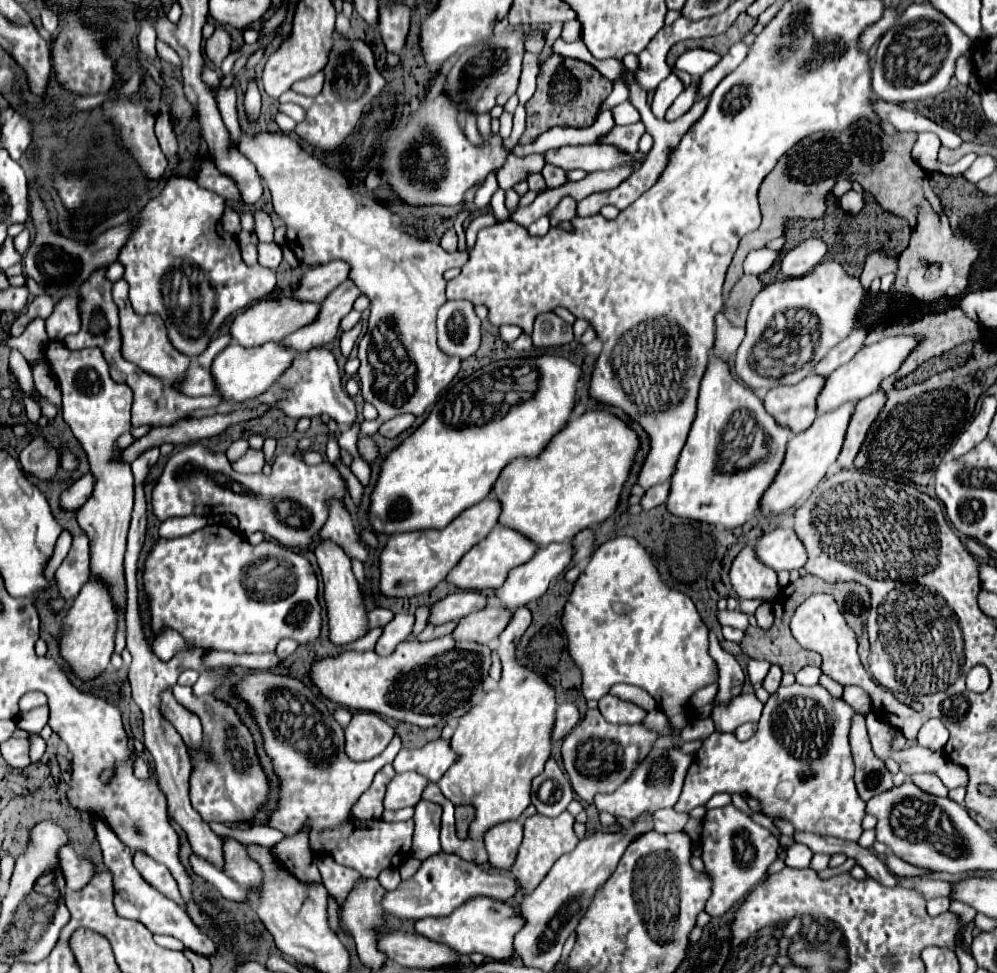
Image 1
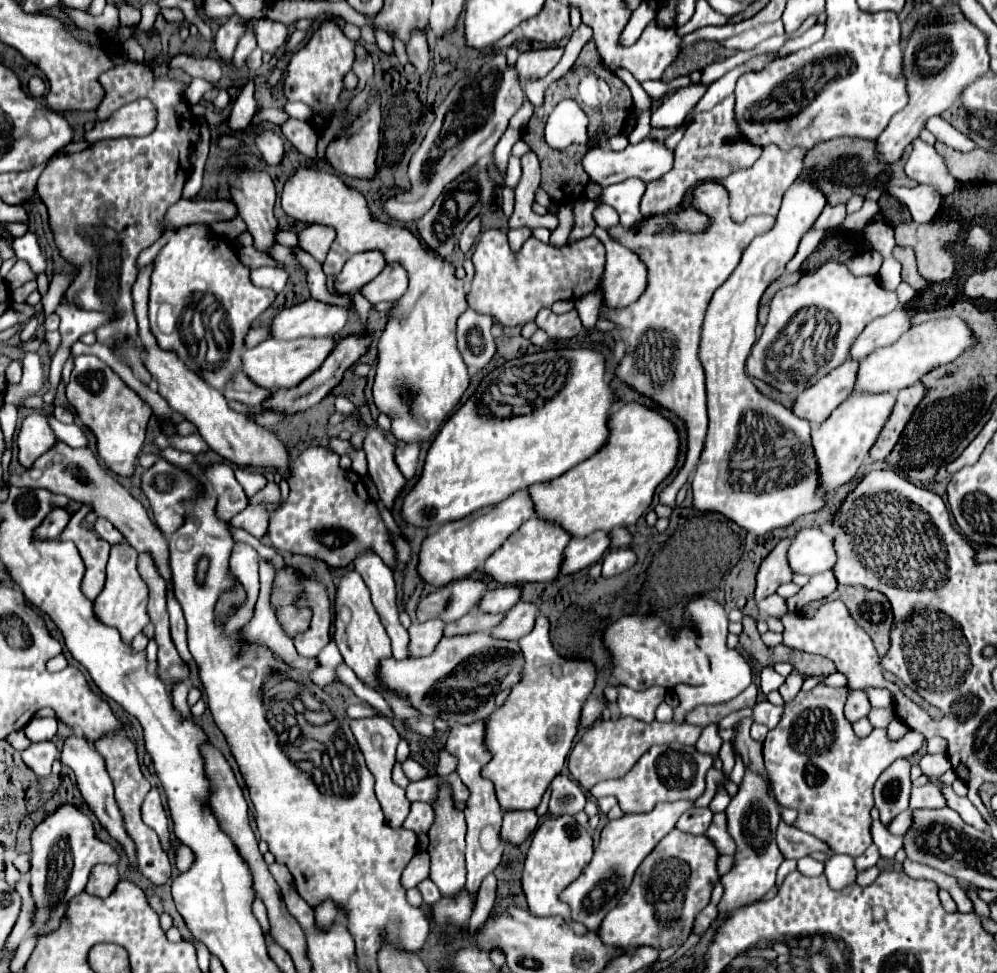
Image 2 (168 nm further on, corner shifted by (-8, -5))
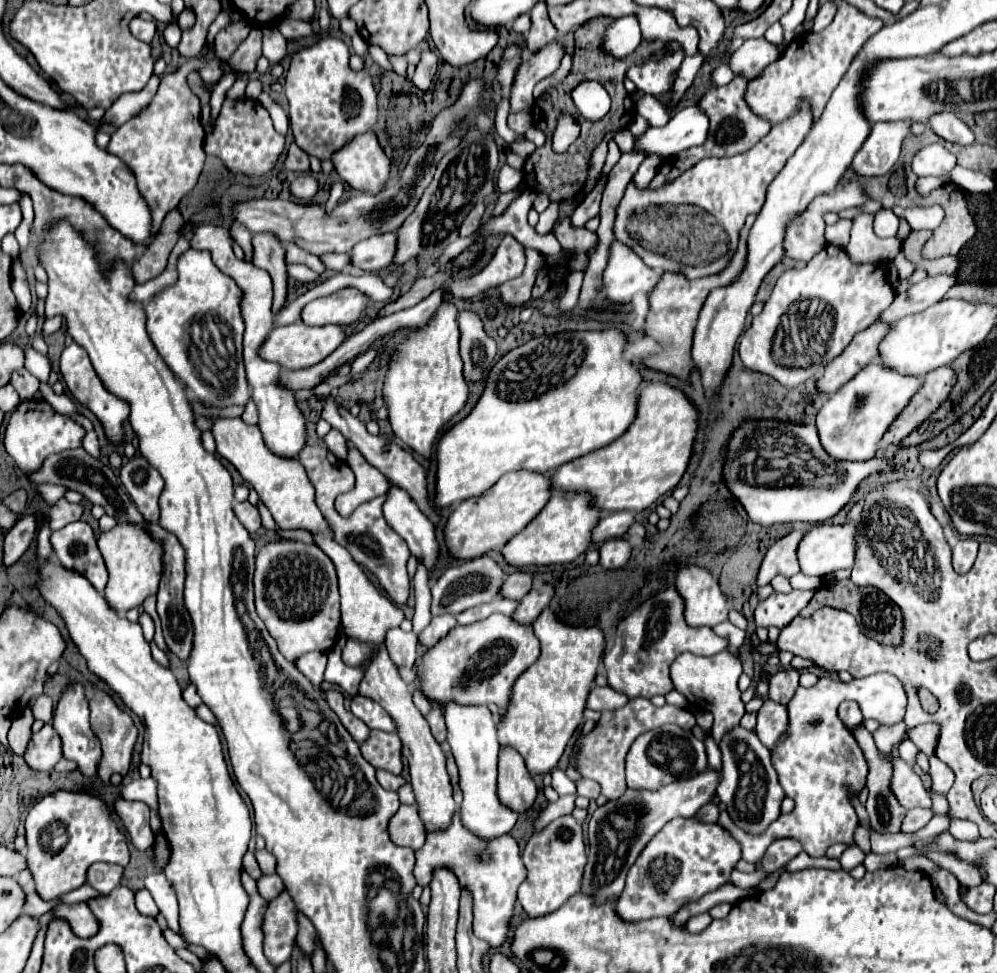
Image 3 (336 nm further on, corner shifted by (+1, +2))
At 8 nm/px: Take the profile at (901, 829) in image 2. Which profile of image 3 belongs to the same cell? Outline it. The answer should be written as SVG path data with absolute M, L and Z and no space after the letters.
M925 808L909 810L903 820L903 832L917 832L917 830L925 828L933 816L935 816L933 810L925 810Z

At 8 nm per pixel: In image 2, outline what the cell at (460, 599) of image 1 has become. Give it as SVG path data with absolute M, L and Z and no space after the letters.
M498 587L486 591L486 595L476 605L482 613L506 613L516 601L520 601L520 589L516 587Z

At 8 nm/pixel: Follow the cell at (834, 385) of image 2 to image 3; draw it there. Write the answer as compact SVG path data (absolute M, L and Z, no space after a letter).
M877 322L863 332L859 332L851 344L839 354L833 362L827 364L827 370L823 378L817 382L819 390L825 394L833 394L839 390L845 382L849 382L859 370L863 370L869 362L873 362L879 356L879 344L889 334L891 324Z

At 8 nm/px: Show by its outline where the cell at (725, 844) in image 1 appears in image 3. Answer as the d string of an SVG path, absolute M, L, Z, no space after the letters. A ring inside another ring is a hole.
M735 726L729 734L725 734L721 738L719 750L723 756L723 782L719 784L719 790L717 790L719 800L727 806L729 816L733 818L733 822L739 828L743 828L751 834L765 832L765 828L775 818L779 818L779 812L781 812L779 808L781 808L781 802L785 798L783 788L779 784L779 778L777 778L777 772L771 764L771 752L759 742L755 732L745 730L741 726ZM737 742L747 744L745 754L735 752Z

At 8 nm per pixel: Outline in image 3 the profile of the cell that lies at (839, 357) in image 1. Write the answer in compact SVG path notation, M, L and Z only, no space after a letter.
M939 274L939 276L929 276L923 282L911 286L907 292L901 292L895 296L893 304L881 314L881 322L891 322L895 324L903 316L915 314L919 310L925 310L927 306L939 302L949 288L957 284L957 274Z

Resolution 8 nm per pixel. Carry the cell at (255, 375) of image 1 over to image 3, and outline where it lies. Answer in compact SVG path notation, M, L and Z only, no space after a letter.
M295 322L289 326L277 326L267 342L263 344L263 358L271 360L271 362L279 362L281 366L289 368L289 370L301 370L307 366L313 366L317 362L321 362L323 358L327 358L341 342L345 340L345 330L341 326L307 326L303 322Z

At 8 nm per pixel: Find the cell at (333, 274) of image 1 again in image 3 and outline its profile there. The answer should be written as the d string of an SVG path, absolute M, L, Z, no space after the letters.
M397 232L367 238L359 242L359 246L355 246L355 250L351 252L353 266L359 266L367 272L387 268L393 262L395 250L397 250Z

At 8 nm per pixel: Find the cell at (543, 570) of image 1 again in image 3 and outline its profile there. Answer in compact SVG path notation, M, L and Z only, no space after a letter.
M629 510L621 512L607 512L597 528L593 530L593 542L605 542L609 538L623 538L627 530L635 524L635 514Z

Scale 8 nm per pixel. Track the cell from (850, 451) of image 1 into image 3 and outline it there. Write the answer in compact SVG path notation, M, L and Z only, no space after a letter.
M943 366L925 374L925 382L919 388L919 394L911 398L907 410L903 410L903 414L899 414L899 418L893 422L891 430L887 430L883 442L897 444L905 436L909 436L919 424L923 424L933 412L939 410L939 406L947 400L949 392L953 390L955 382L957 374L951 366Z

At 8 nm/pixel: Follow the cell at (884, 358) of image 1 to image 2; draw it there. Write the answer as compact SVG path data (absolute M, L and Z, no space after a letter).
M936 319L926 321L908 329L896 343L872 351L864 361L860 361L854 393L898 393L904 387L914 385L924 373L932 371L938 365L954 361L964 349L974 345L970 329L964 325L964 319Z

